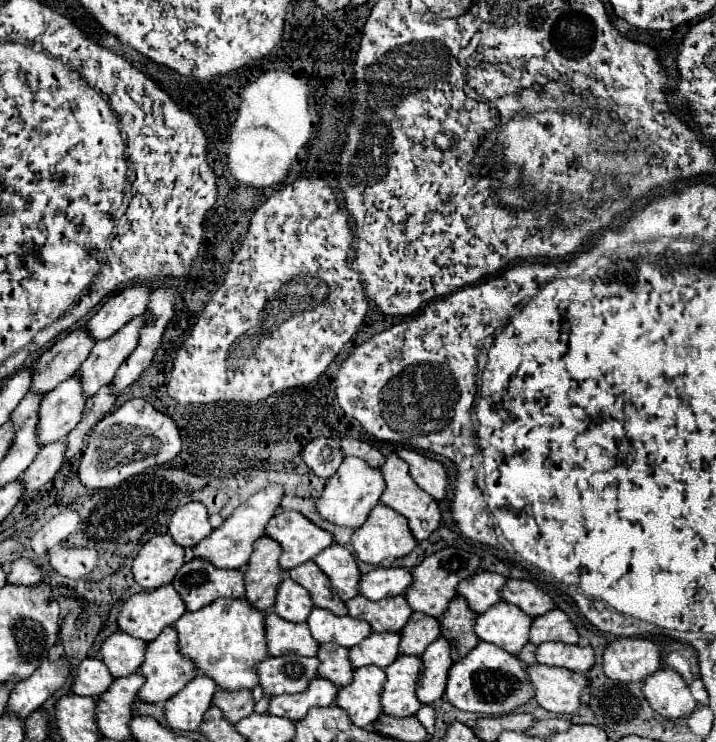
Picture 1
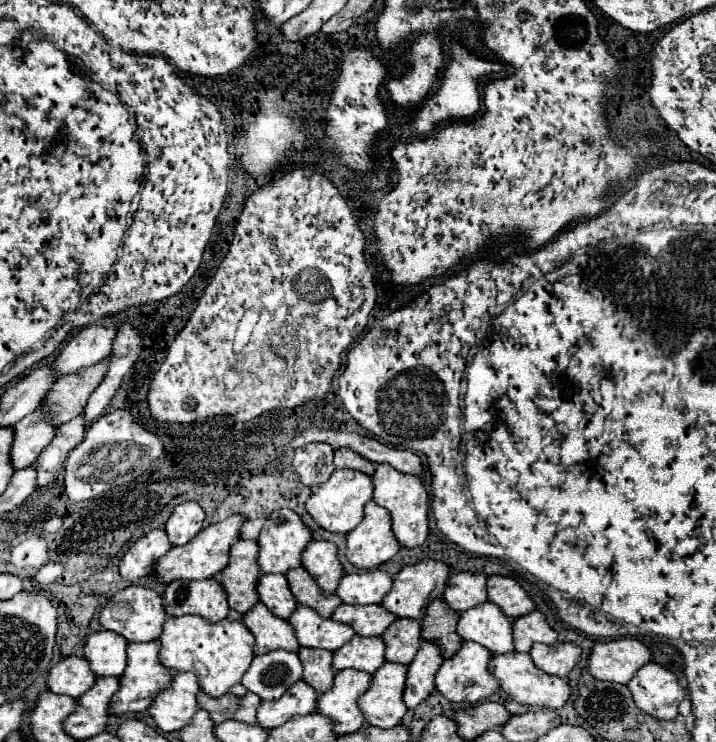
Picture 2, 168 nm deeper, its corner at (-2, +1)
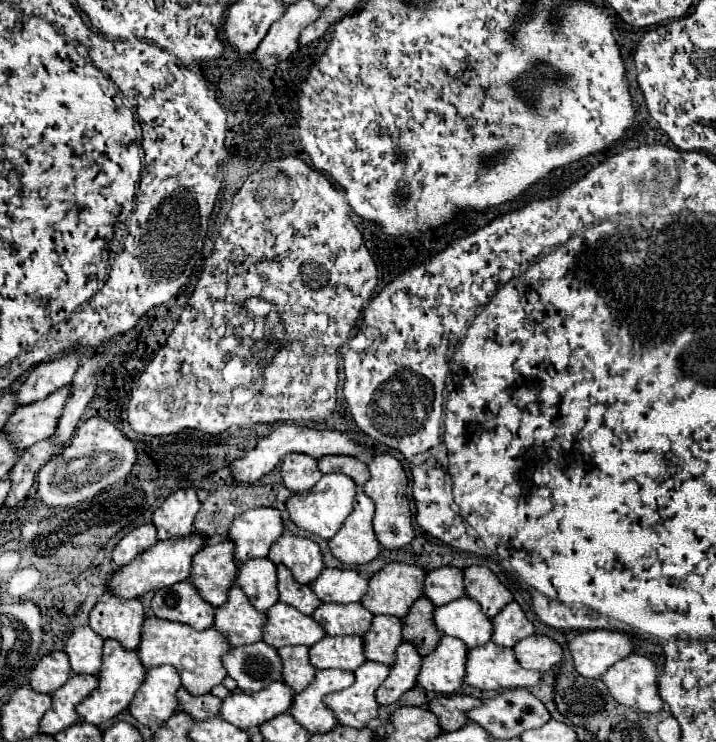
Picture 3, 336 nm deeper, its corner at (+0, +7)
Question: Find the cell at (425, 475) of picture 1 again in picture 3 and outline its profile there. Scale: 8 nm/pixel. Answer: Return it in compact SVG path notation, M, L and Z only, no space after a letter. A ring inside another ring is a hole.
M284 424L278 426L270 436L262 438L254 450L250 450L246 456L238 458L232 464L232 480L238 484L254 484L258 482L262 476L266 476L270 470L274 470L274 466L278 464L278 460L282 460L288 452L300 452L300 454L308 454L312 458L322 458L328 454L348 454L348 456L356 456L360 452L372 452L376 454L376 450L366 450L362 446L358 446L356 442L352 442L346 434L338 432L338 430L322 430L322 428L306 428L306 426L294 426L294 424Z

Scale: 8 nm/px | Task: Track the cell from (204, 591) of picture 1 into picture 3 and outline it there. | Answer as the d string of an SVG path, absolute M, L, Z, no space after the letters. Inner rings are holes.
M178 582L170 588L158 590L150 608L156 618L188 624L194 630L206 630L214 620L214 608L204 604L204 600L196 596L196 588L188 582Z

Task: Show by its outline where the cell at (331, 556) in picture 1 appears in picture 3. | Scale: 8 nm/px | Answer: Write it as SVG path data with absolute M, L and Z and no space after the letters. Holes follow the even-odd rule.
M280 534L268 552L268 560L290 568L292 578L298 584L310 584L324 570L318 544L292 534Z

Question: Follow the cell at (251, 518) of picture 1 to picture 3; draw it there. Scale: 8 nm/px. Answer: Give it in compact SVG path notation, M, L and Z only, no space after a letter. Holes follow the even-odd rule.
M196 534L178 538L178 540L156 542L152 548L148 548L140 556L136 556L136 560L132 560L130 564L126 564L118 572L114 572L106 580L106 590L118 598L130 600L130 598L140 598L146 592L156 592L160 588L182 582L188 578L188 568L192 566L192 556L202 548L202 544L204 544L204 536L196 536Z

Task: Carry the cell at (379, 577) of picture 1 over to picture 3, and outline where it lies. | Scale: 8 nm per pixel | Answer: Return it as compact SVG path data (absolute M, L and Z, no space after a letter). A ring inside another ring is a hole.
M324 568L324 572L320 572L320 576L308 586L322 602L350 604L360 602L368 590L368 578L362 578L356 570Z

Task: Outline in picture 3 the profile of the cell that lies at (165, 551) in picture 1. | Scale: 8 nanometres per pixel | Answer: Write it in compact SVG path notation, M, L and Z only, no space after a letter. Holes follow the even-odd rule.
M142 524L134 530L130 530L114 548L112 552L112 562L116 566L124 566L132 562L140 552L148 550L152 544L156 544L156 528L152 524Z

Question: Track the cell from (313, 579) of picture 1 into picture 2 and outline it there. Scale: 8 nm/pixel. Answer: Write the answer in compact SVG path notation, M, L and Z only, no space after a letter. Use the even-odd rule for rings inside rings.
M304 566L290 570L286 578L288 578L290 590L296 596L296 600L304 606L314 608L324 618L330 618L334 608L342 604L342 600L336 594L326 594L318 584L314 584L314 578L310 576L310 572L304 570Z

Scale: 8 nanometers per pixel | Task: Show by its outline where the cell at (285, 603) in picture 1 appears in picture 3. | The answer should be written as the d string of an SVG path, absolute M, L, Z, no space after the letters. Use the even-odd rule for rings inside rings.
M252 558L248 562L238 564L236 586L248 596L250 604L266 612L272 604L278 602L276 596L276 566L266 558Z

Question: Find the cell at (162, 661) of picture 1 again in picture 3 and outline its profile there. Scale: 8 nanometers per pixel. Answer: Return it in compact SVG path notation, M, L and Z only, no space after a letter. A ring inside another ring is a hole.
M104 640L102 666L98 672L98 686L86 696L86 700L82 700L76 706L76 714L84 722L100 726L102 722L114 718L116 714L120 714L122 710L128 708L128 700L132 700L132 692L136 692L142 678L144 678L144 664L140 664L136 650L132 650L132 652L120 650L116 640Z

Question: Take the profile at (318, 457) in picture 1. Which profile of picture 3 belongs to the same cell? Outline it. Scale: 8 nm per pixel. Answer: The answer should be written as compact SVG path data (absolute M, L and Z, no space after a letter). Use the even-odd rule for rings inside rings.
M288 454L282 462L280 474L282 484L296 494L308 492L322 478L316 460L312 460L312 456L300 456L300 454Z

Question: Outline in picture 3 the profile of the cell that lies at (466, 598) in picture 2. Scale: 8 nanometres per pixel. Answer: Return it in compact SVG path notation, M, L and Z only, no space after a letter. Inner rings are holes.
M454 566L430 570L424 578L424 596L434 606L444 606L456 598L462 598L464 596L462 570Z

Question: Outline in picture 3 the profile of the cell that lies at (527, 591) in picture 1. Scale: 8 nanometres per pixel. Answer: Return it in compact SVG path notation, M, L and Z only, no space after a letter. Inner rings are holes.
M468 566L462 572L466 596L476 600L488 618L496 616L508 602L512 602L508 588L502 586L486 566Z

